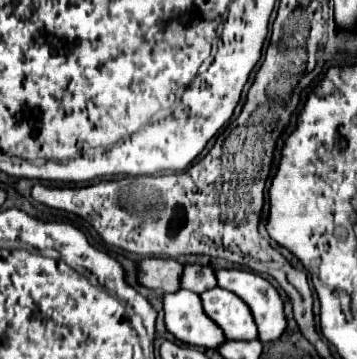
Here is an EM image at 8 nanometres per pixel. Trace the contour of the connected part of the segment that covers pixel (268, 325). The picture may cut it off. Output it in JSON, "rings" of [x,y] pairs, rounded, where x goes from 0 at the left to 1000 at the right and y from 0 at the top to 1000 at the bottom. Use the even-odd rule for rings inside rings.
{"rings":[[[602,752],[608,797],[664,819],[703,864],[731,953],[776,947],[798,919],[793,841],[776,808],[714,758],[692,752]]]}

